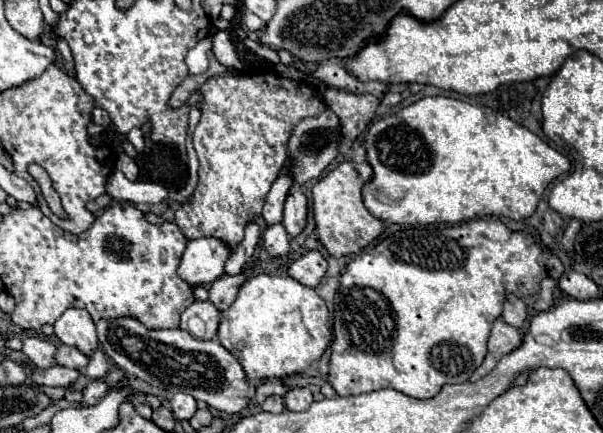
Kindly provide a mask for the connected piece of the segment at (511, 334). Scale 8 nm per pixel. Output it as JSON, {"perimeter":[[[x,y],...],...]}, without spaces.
{"perimeter":[[[497,318],[489,336],[489,344],[487,344],[487,356],[483,360],[483,364],[471,374],[469,382],[477,382],[479,378],[487,376],[503,356],[507,356],[509,352],[513,352],[515,348],[521,346],[521,332],[519,328],[513,328],[509,324],[505,324],[505,320]]]}

